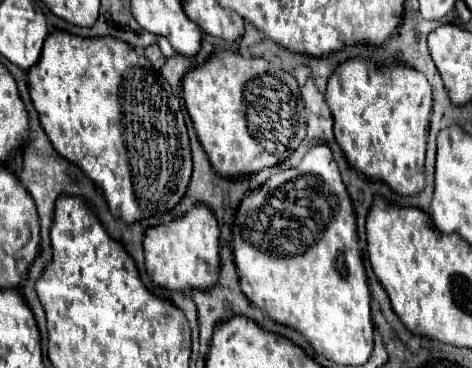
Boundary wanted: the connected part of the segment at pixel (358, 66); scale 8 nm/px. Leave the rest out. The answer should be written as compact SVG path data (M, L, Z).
M347 60L329 78L325 100L335 122L335 140L351 168L385 182L401 196L415 196L425 188L431 86L421 72L401 64L379 68L367 60Z

